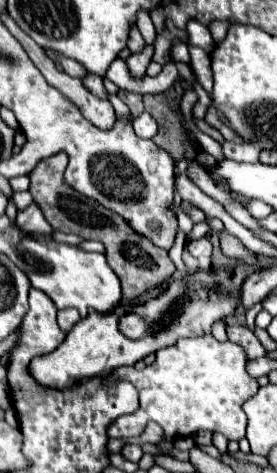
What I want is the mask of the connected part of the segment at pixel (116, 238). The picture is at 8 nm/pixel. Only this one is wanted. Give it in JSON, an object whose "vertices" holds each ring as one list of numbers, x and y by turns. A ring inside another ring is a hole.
{"vertices":[[61,152,59,156,49,156,47,160,41,160,35,166,35,172,29,174,29,178,31,178,29,192,31,192,33,200,41,206,41,210,43,210,47,222,53,226,53,230,59,230,65,234,71,232,71,234,83,236,85,240,103,242,107,248,107,262,113,268,113,272,117,274,117,278,121,280,123,296,129,300,137,298,151,286,163,284,175,272,175,264,171,262,167,250,155,248,145,236,131,232,131,228,127,228,127,224,121,216,107,212,107,208,103,208,101,204,95,204,91,198,81,196,79,192,69,188,69,184,63,180,65,166,67,166,67,156,63,156,63,152]]}

